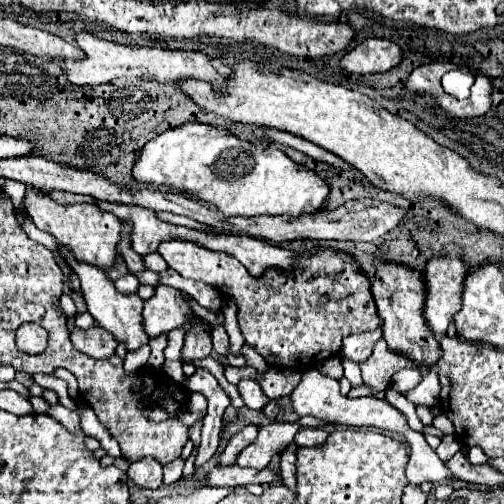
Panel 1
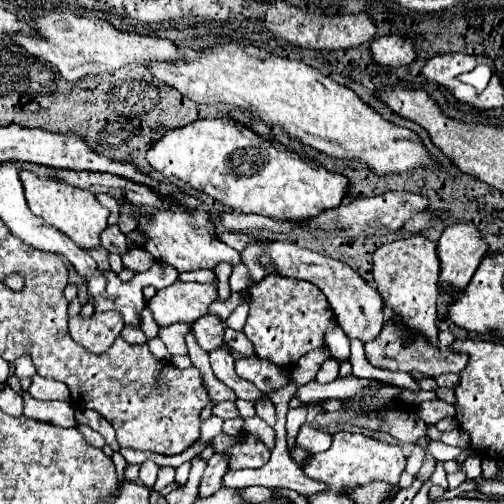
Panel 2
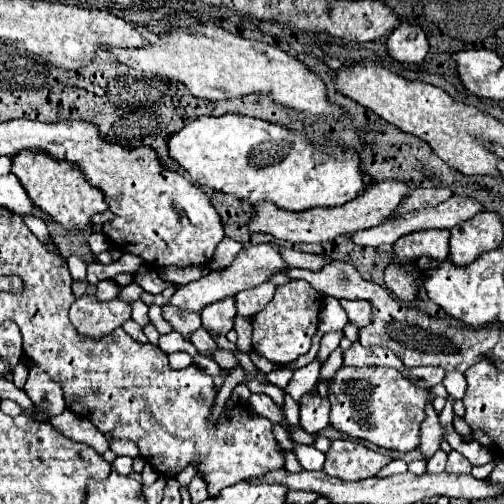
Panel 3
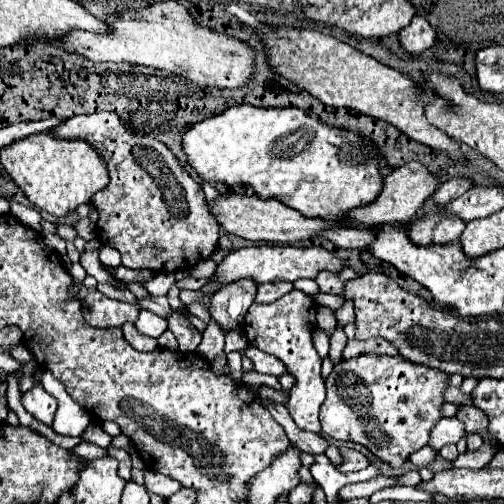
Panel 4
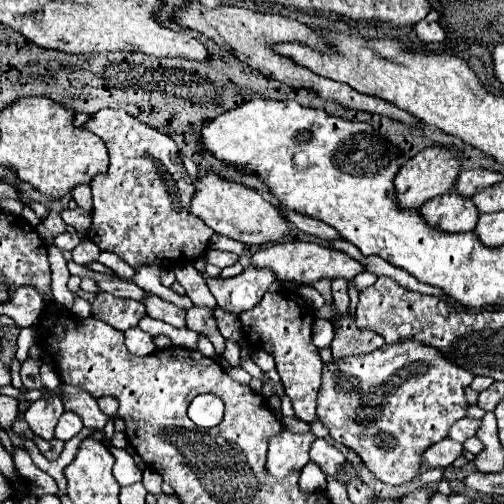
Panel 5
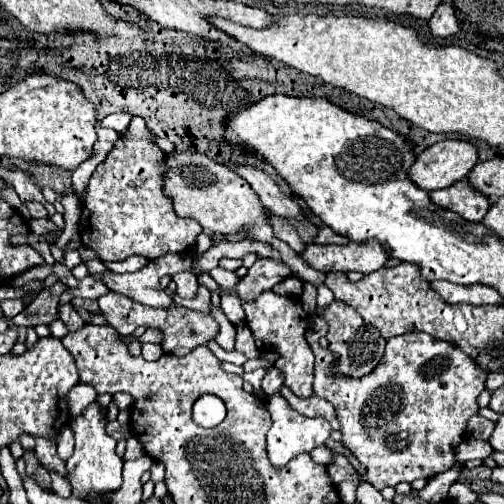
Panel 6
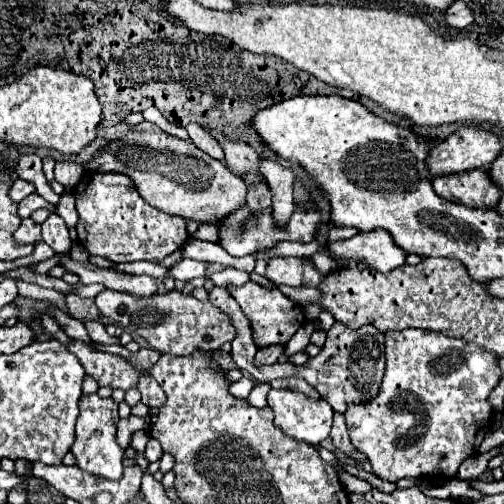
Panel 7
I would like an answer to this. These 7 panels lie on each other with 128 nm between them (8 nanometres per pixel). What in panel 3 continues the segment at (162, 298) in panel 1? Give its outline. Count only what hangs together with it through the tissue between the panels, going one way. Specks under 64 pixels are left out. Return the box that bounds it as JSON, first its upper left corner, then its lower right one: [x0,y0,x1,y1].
[168,244,284,312]

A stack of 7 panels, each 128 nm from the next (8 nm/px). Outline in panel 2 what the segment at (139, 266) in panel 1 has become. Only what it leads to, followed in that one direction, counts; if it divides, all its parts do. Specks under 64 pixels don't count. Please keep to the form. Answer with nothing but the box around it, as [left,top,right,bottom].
[102,226,128,256]

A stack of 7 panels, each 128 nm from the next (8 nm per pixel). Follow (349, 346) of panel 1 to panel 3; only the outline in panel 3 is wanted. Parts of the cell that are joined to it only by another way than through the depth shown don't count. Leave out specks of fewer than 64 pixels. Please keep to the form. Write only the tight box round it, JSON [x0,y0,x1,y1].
[234,298,372,352]

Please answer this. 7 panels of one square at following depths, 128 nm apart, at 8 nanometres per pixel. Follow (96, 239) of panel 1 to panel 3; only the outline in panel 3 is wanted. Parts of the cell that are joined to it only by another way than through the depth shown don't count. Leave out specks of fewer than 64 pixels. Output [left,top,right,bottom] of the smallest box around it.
[12,152,108,230]

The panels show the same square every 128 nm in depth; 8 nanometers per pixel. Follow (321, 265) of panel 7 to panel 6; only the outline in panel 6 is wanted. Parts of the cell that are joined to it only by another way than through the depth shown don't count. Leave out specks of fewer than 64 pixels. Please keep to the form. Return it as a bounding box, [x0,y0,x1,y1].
[270,214,304,252]

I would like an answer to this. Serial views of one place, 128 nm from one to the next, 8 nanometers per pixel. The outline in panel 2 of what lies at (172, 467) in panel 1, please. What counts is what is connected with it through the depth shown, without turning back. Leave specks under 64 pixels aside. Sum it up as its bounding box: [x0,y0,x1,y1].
[152,468,176,492]

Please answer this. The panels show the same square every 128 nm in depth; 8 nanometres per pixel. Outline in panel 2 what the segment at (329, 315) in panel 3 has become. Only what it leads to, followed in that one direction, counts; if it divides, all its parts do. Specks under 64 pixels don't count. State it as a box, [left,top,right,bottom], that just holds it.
[326,326,350,362]

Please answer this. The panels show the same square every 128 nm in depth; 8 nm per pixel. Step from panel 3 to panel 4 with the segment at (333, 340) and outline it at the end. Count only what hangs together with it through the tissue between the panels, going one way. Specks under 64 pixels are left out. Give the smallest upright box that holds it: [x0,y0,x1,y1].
[316,306,338,336]

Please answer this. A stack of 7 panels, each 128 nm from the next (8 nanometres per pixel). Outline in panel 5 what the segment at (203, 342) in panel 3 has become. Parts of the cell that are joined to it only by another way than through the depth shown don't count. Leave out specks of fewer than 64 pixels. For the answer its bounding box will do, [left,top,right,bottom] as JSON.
[144,294,186,328]

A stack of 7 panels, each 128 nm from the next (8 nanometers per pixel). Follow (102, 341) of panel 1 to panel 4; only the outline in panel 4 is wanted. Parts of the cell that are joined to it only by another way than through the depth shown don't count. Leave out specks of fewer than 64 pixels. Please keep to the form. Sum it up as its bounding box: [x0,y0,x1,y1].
[82,292,140,328]

